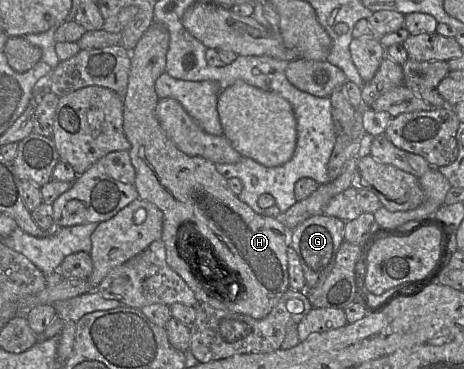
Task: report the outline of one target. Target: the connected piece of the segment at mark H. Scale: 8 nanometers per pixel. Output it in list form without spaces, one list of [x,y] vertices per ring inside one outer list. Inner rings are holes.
[[[153,22],[130,52],[128,86],[123,96],[123,130],[131,145],[128,152],[135,170],[134,186],[140,199],[153,203],[162,211],[161,240],[166,248],[166,262],[186,282],[196,299],[216,308],[263,319],[289,289],[287,250],[290,231],[278,219],[257,214],[231,191],[228,180],[217,171],[213,162],[183,153],[161,128],[156,116],[159,97],[155,82],[165,72],[169,42],[167,28]],[[191,221],[204,237],[197,238],[202,241],[203,249],[188,249],[188,258],[182,260],[178,253],[183,254],[183,243],[187,247],[187,237],[182,235],[181,243],[177,242],[179,228],[182,222]],[[212,257],[220,260],[224,278],[216,276],[213,281],[203,276],[205,270],[198,264],[207,260],[206,265],[212,265],[215,263]],[[232,284],[237,289],[228,291]],[[213,289],[224,290],[226,296],[232,296],[229,300],[237,300],[219,301],[215,299]]]

